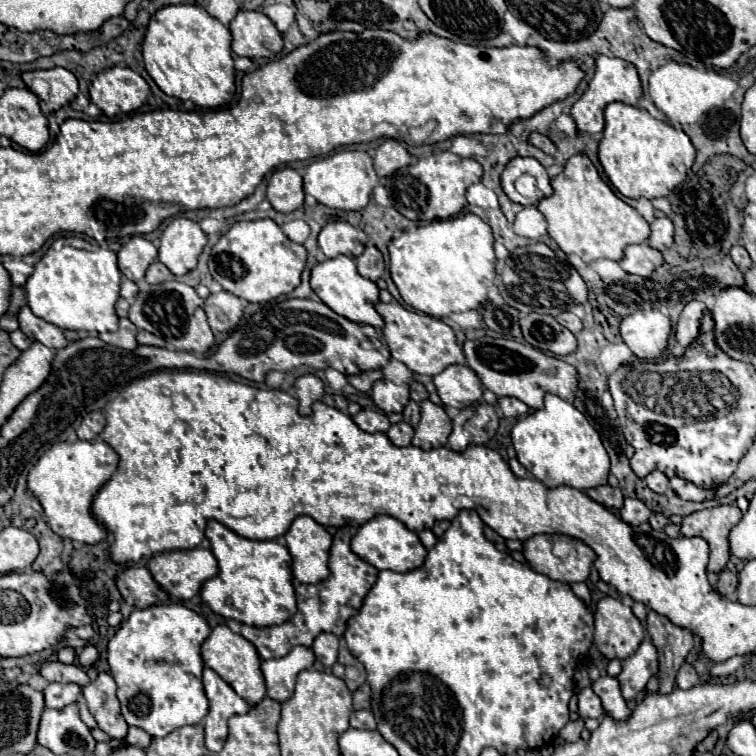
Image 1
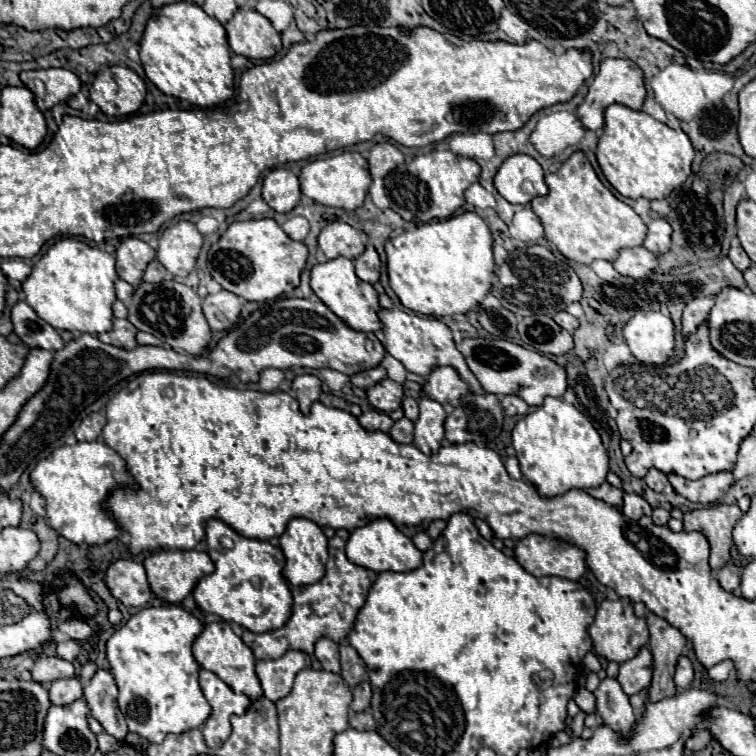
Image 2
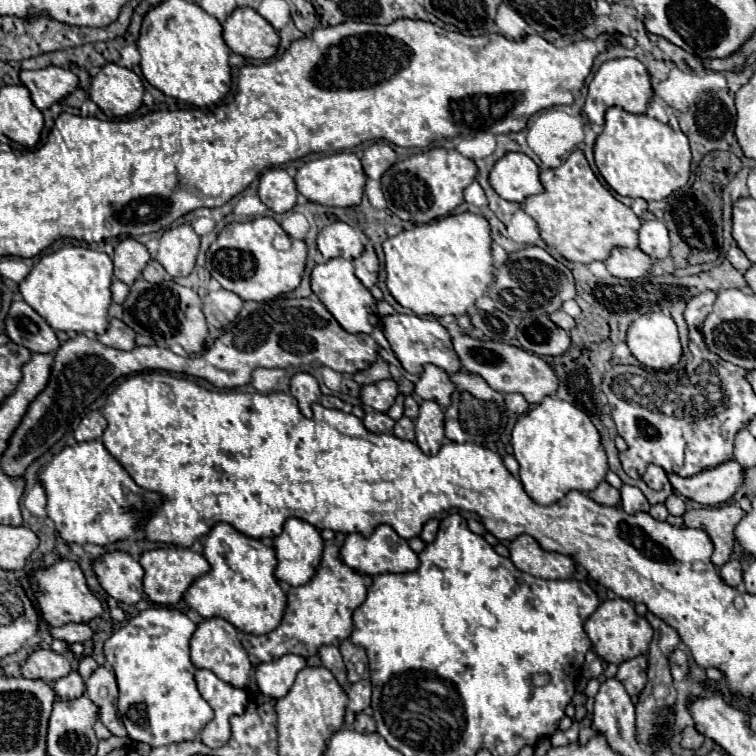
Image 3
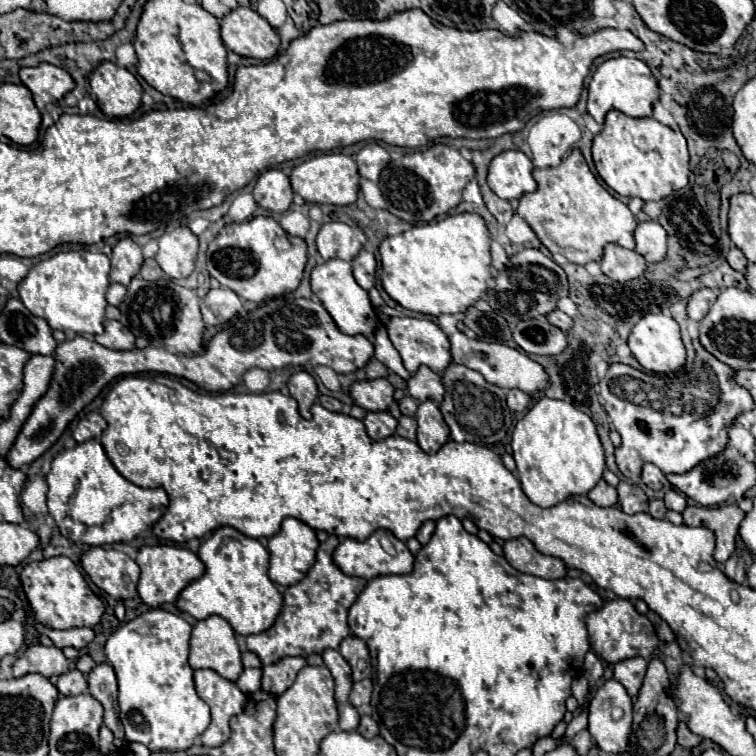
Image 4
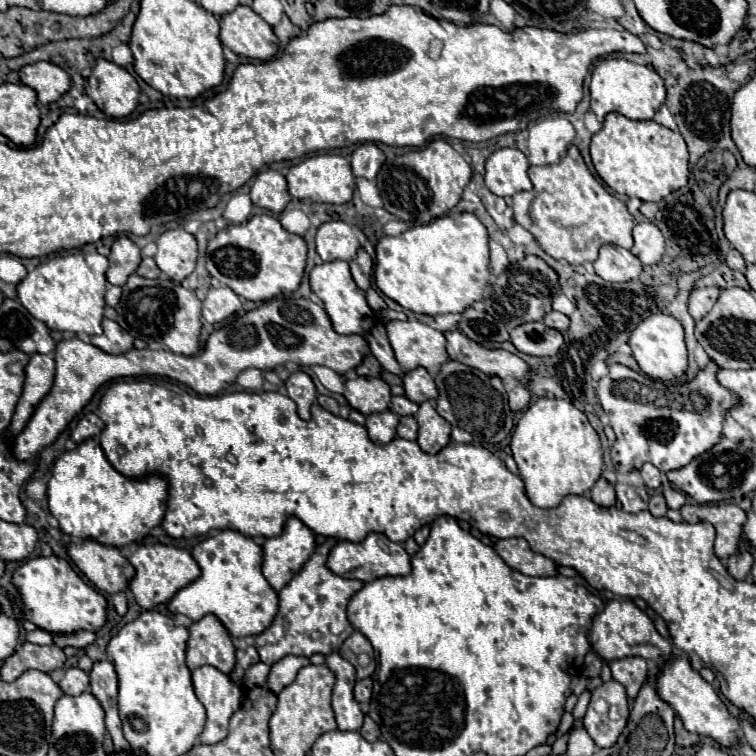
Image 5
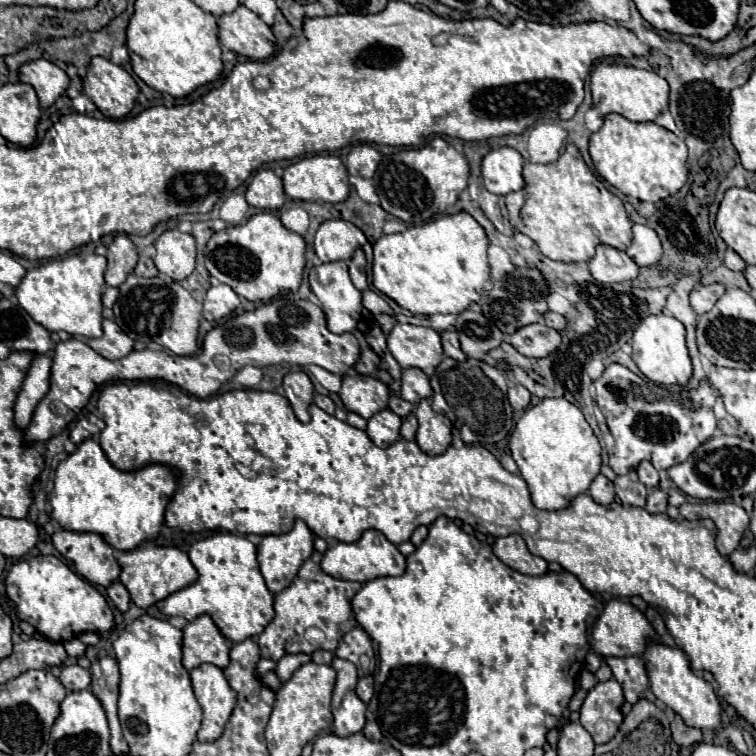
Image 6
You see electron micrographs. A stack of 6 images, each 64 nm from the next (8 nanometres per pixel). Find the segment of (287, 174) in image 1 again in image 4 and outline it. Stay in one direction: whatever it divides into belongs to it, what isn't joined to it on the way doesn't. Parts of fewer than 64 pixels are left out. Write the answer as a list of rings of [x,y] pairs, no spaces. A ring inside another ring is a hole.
[[[264,170],[254,186],[254,200],[272,212],[286,212],[292,204],[290,180],[282,170]]]

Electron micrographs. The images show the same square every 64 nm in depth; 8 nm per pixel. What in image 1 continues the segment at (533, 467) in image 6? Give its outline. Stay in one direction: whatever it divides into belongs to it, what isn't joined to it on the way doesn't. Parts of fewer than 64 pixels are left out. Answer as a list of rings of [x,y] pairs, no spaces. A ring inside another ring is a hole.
[[[554,394],[544,398],[544,408],[530,412],[516,422],[512,428],[512,444],[516,448],[518,462],[546,488],[570,486],[590,490],[602,486],[610,474],[610,460],[602,446],[600,434],[580,410]]]

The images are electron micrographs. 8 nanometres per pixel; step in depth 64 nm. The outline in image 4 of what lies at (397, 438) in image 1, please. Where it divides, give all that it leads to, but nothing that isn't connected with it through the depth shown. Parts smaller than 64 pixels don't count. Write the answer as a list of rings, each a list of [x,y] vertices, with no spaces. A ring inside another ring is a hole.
[[[402,416],[398,420],[396,434],[402,436],[402,438],[408,438],[408,440],[416,440],[416,420],[410,418],[410,416]]]

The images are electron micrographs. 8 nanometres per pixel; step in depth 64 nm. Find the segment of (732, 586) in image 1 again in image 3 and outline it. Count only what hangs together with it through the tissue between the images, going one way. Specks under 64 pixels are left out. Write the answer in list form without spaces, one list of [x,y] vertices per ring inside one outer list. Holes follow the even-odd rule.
[[[728,560],[722,568],[720,568],[720,576],[724,578],[726,584],[734,586],[734,588],[742,588],[742,564],[740,560]]]

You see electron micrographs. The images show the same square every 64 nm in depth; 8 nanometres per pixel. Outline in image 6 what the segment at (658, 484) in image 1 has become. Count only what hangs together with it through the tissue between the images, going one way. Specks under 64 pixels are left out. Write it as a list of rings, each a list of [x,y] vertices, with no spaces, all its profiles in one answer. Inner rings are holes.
[[[644,460],[644,462],[636,468],[636,472],[638,472],[640,482],[642,482],[646,488],[656,488],[656,486],[658,486],[658,472],[656,472],[656,468],[654,468],[650,462]]]

